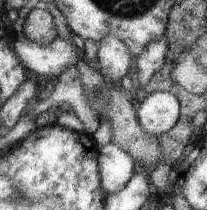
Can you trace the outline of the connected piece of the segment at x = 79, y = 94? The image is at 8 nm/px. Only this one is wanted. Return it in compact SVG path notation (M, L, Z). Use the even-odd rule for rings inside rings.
M70 65L64 69L55 87L54 92L44 102L33 98L28 108L32 109L36 116L47 110L70 111L82 121L87 134L92 135L96 132L101 122L98 113L88 100L76 65Z

